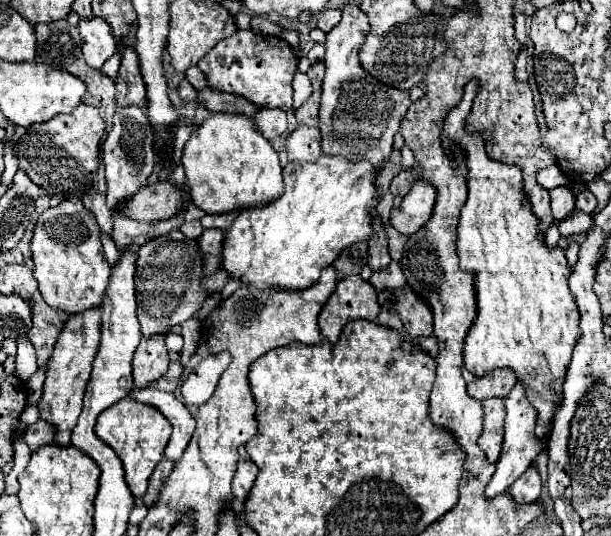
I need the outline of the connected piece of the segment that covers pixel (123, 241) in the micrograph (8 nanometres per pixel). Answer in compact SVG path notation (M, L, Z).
M175 215L175 217L171 217L167 221L159 221L159 223L141 223L131 217L115 217L113 241L117 243L117 247L137 249L157 235L165 235L173 229L179 229L183 225L183 221L185 221L183 215Z

